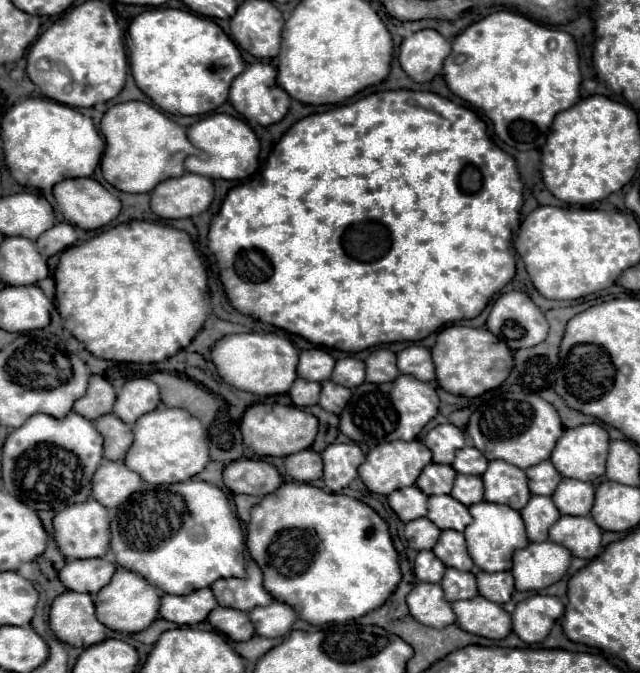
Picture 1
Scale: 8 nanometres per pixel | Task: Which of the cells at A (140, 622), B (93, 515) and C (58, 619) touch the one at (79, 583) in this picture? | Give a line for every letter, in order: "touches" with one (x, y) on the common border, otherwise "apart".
A: touches (107, 583)
B: touches (87, 558)
C: touches (80, 592)

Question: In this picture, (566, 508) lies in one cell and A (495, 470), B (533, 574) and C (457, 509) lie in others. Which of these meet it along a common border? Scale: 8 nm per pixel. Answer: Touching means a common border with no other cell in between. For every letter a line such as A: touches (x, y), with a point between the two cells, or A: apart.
A: apart
B: apart
C: apart

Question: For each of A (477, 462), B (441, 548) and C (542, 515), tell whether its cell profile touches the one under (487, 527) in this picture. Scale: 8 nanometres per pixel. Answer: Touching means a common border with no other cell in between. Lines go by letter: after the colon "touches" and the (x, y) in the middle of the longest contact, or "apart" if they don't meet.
A: apart
B: touches (468, 552)
C: touches (524, 526)

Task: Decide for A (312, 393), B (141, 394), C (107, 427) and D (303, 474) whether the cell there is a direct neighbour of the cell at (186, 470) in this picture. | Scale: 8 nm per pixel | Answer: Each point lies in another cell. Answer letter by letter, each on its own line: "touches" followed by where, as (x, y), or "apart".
A: apart
B: touches (145, 414)
C: touches (130, 444)
D: apart

